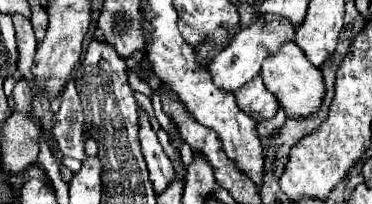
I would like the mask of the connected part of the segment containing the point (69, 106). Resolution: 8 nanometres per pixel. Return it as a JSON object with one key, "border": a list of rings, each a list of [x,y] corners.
{"border":[[[69,77],[67,89],[63,95],[63,103],[61,103],[59,111],[53,115],[53,135],[65,157],[83,161],[83,157],[85,157],[85,151],[81,145],[83,125],[85,125],[85,119],[83,119],[81,99],[75,89],[75,81]]]}

